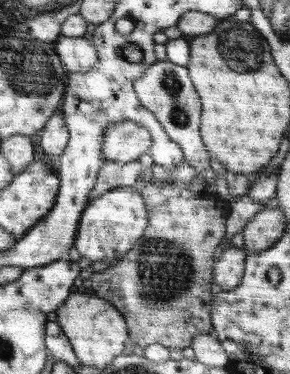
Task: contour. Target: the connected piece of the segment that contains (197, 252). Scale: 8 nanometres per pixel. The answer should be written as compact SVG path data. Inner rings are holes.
M169 180L166 181L166 183L167 184L162 184L158 181L152 181L147 183L141 192L143 201L145 201L149 224L149 228L143 232L143 236L135 242L133 248L131 248L122 259L115 263L113 267L108 267L103 271L94 273L90 278L93 282L91 292L95 293L98 298L110 302L121 313L121 316L123 316L125 322L127 322L127 328L129 328L129 338L139 344L143 349L151 343L163 344L163 346L169 349L184 349L192 345L191 340L194 340L195 337L201 334L207 334L207 332L211 330L211 316L209 316L209 312L213 312L211 310L211 298L213 298L213 294L211 294L211 286L207 286L207 284L211 284L213 256L215 256L217 246L221 244L221 238L225 236L225 222L227 222L227 214L230 214L229 203L224 199L217 200L217 198L215 198L215 200L213 200L201 198L194 196L189 188L182 189L181 187L176 187L171 184Z

